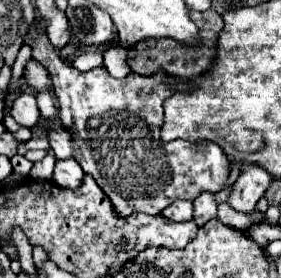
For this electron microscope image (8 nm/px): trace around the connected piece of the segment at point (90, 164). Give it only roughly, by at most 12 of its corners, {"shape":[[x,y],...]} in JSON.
{"shape":[[30,25],[76,161],[118,217],[224,187],[218,145],[160,139],[170,75],[80,73]]}

